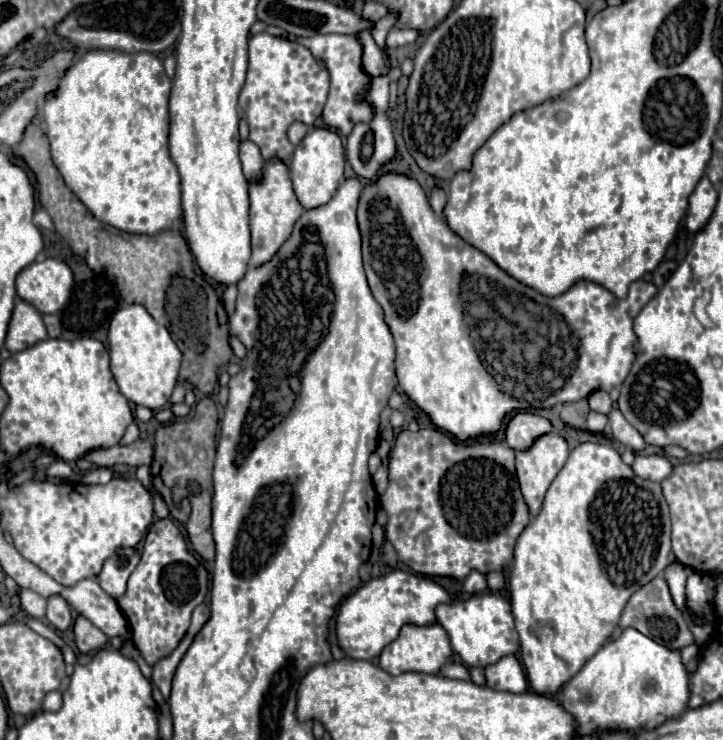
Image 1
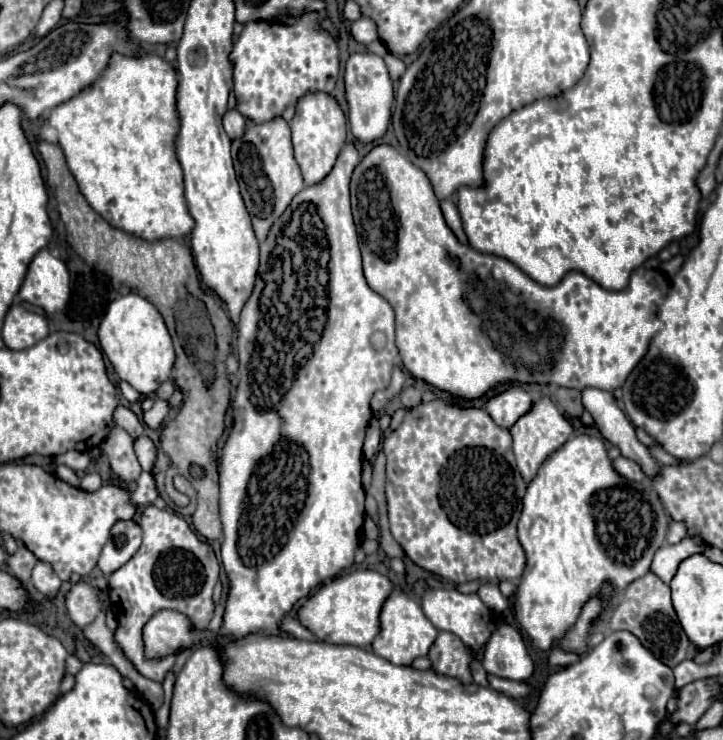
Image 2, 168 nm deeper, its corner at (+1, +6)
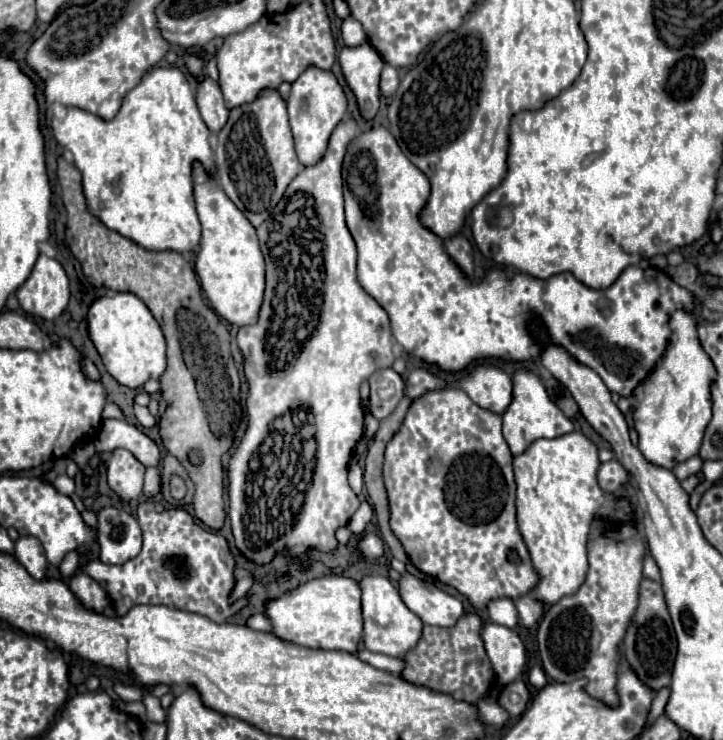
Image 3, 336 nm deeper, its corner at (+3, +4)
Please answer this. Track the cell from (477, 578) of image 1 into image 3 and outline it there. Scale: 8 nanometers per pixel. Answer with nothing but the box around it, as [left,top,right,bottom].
[487,599,519,629]

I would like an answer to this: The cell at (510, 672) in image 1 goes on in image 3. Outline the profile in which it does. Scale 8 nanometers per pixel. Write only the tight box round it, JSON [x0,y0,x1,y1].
[481,623,525,687]

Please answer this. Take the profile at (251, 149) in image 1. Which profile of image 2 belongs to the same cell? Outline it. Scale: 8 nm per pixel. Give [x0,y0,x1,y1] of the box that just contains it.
[223,111,245,139]

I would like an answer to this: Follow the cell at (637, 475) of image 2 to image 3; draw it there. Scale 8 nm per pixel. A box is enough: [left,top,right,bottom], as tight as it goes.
[597,459,627,493]

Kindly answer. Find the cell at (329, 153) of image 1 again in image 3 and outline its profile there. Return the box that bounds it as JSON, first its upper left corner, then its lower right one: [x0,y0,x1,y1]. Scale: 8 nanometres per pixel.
[287,67,347,167]

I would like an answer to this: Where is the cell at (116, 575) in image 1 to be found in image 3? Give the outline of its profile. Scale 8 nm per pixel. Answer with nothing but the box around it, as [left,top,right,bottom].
[97,507,141,565]

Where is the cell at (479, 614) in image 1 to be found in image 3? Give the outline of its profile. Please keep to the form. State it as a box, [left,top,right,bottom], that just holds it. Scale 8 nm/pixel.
[397,573,465,627]

